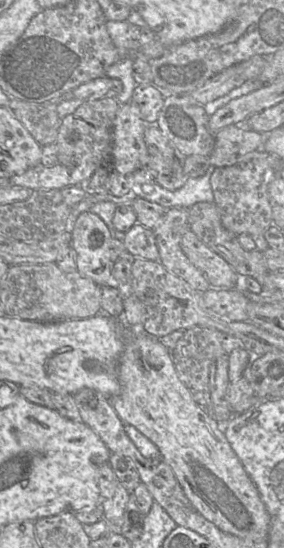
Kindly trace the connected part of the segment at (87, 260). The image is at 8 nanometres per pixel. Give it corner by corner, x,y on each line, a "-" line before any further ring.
81,213
71,232
71,246
76,252
76,271
99,286
107,285
114,262
110,257
114,232
96,214

